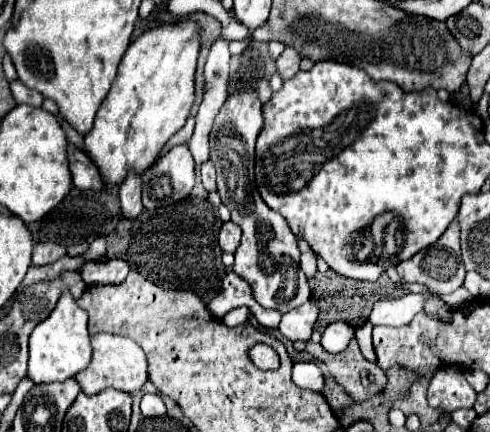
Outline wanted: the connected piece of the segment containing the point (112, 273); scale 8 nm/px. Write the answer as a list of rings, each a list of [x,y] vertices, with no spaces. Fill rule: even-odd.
[[[121,258],[109,262],[87,262],[79,272],[87,284],[121,284],[127,278],[129,264]]]

